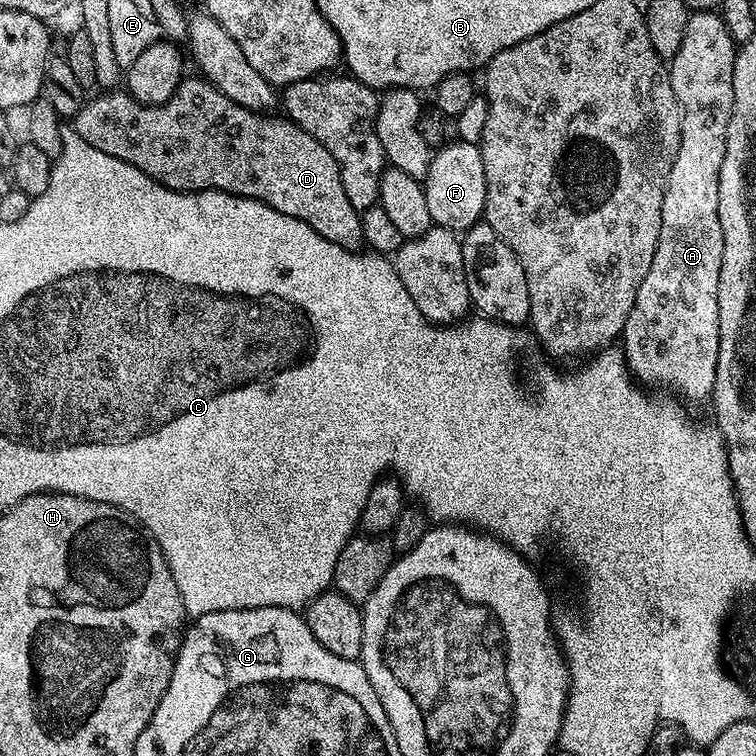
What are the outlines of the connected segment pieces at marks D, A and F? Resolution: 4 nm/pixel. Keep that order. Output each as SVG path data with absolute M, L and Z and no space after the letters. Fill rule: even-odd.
M185 78L181 80L178 90L174 90L174 94L164 104L139 104L126 90L101 91L96 94L100 96L94 97L93 100L91 97L81 106L80 113L74 117L75 130L86 142L90 142L90 146L102 150L102 154L110 154L114 158L122 158L126 162L138 166L138 170L142 170L142 174L154 178L154 182L158 182L170 190L175 192L201 192L202 190L216 188L220 192L229 192L235 196L261 200L263 204L278 210L282 214L290 214L290 218L298 218L298 222L306 222L306 226L318 230L318 234L322 234L322 238L330 238L330 242L334 242L343 248L359 249L364 244L360 213L357 212L354 206L350 206L350 198L346 198L346 190L342 190L340 167L338 162L334 162L334 154L330 154L330 150L326 150L326 146L322 146L322 142L318 142L310 134L306 134L306 130L302 130L297 124L293 124L291 120L287 118L279 120L276 114L252 112L250 109L239 105L238 102L232 101L222 90L216 88L208 80L204 78L197 79Z
M719 11L693 12L689 15L686 38L682 38L682 47L668 64L670 86L674 86L682 113L680 149L674 158L674 166L670 166L670 178L662 198L662 230L658 234L658 250L654 250L650 274L646 274L646 278L642 278L642 286L638 286L638 298L634 298L630 318L626 318L622 333L624 361L628 363L628 371L633 377L645 389L667 390L685 401L707 401L711 397L718 366L718 274L722 270L724 249L722 226L718 218L718 178L722 170L722 158L726 158L726 130L734 106L737 47Z
M459 139L435 149L430 170L422 181L426 194L426 206L437 228L445 228L463 234L481 223L486 206L486 166L482 166L479 144Z

